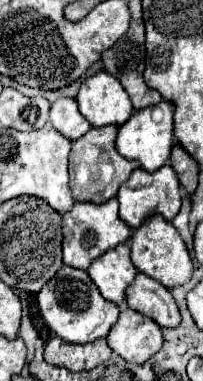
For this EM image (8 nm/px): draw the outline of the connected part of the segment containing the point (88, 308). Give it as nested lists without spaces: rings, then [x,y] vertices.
[[[64,266],[52,280],[46,282],[46,286],[36,294],[38,310],[42,320],[50,326],[52,332],[56,332],[66,342],[94,342],[96,338],[102,338],[108,334],[110,326],[118,320],[118,306],[104,300],[94,282],[88,278],[84,270],[76,270],[72,266]]]

